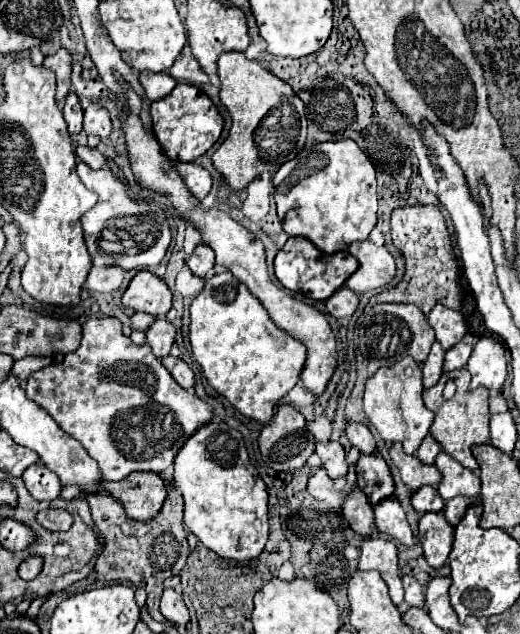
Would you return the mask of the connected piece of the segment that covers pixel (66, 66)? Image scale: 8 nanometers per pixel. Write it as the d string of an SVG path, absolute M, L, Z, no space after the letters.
M59 48L53 56L47 56L43 66L51 68L57 74L57 104L63 106L65 96L71 86L71 56L65 48Z

